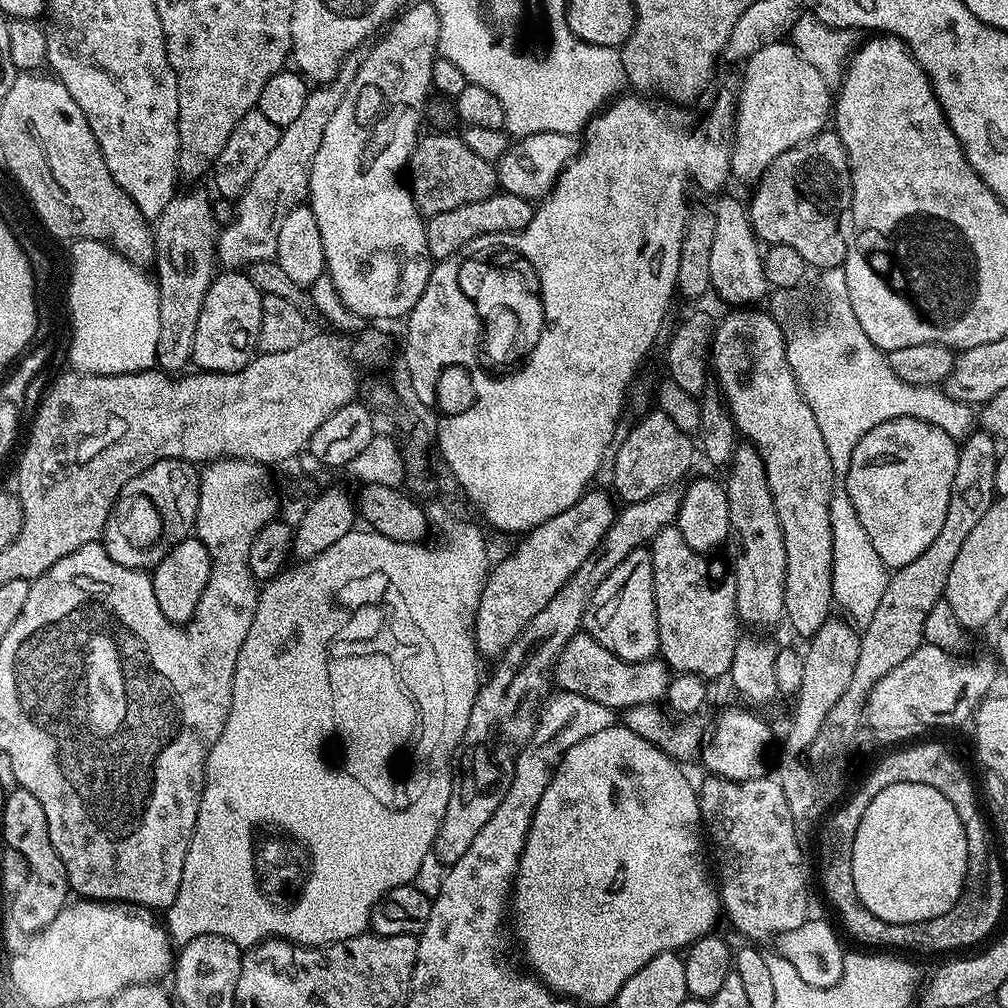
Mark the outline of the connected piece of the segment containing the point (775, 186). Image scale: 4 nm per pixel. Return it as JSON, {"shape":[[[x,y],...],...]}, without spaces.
{"shape":[[[835,131],[819,132],[786,154],[778,154],[755,188],[747,211],[758,241],[768,246],[790,246],[802,254],[805,265],[813,264],[816,270],[843,265],[848,240],[840,233],[840,219],[845,219],[852,202],[852,175],[848,155]]]}

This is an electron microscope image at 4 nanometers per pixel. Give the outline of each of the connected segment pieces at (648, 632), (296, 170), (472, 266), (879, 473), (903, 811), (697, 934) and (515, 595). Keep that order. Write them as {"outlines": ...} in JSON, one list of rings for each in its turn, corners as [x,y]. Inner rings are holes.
{"outlines":[[[[647,547],[636,548],[594,590],[594,598],[584,611],[583,631],[594,637],[606,650],[626,662],[650,660],[657,655],[658,622],[654,598],[652,554]]],[[[337,78],[309,91],[306,106],[302,106],[302,114],[298,114],[290,126],[283,128],[278,146],[270,150],[266,162],[258,166],[258,174],[254,174],[250,186],[246,186],[239,196],[235,205],[235,223],[229,224],[219,233],[216,254],[221,265],[238,270],[248,264],[275,257],[282,218],[307,201],[314,154],[318,154],[318,146],[322,146],[322,134],[326,134],[326,126],[334,110],[338,110],[338,102],[342,102],[347,89],[348,80]]],[[[514,232],[486,234],[474,238],[465,248],[456,252],[462,286],[460,296],[468,300],[468,308],[472,308],[473,314],[476,315],[472,328],[474,341],[472,364],[476,364],[476,368],[468,368],[468,372],[448,372],[448,380],[436,380],[436,384],[432,384],[432,400],[422,400],[423,405],[434,412],[437,431],[442,430],[444,424],[448,424],[448,420],[456,420],[456,416],[464,416],[468,408],[476,408],[476,388],[472,388],[472,372],[480,372],[480,376],[484,376],[484,380],[492,380],[492,384],[504,384],[504,380],[516,380],[520,372],[528,372],[528,364],[532,364],[532,356],[536,356],[536,346],[540,345],[541,341],[540,330],[548,332],[548,315],[546,314],[548,300],[544,300],[543,295],[540,312],[544,318],[532,320],[532,336],[516,336],[516,328],[500,328],[500,320],[492,320],[492,328],[488,328],[486,318],[482,318],[484,314],[480,306],[476,304],[476,256],[478,256],[478,262],[502,262],[503,259],[508,258],[510,263],[518,262],[528,273],[534,273],[532,256],[524,256],[524,252],[516,248],[516,244],[508,244],[508,240],[513,240],[515,236]],[[460,256],[468,256],[468,258],[460,258]]],[[[899,416],[874,426],[874,430],[854,446],[846,494],[850,502],[854,502],[862,530],[866,530],[885,568],[895,570],[914,562],[914,558],[938,538],[938,530],[942,530],[942,522],[946,522],[946,506],[950,503],[950,485],[954,483],[954,470],[958,470],[959,453],[957,441],[952,440],[946,430],[913,416]]],[[[886,786],[867,807],[854,838],[853,876],[866,910],[886,923],[918,923],[955,906],[967,875],[966,834],[954,806],[932,786]]],[[[613,726],[606,730],[598,730],[598,734],[590,734],[590,738],[582,738],[582,742],[578,742],[578,746],[570,746],[570,750],[566,750],[566,754],[560,760],[560,764],[556,767],[550,778],[550,786],[546,786],[546,794],[542,794],[542,802],[538,802],[538,810],[534,810],[534,818],[530,822],[530,830],[528,837],[524,843],[524,849],[520,855],[520,865],[516,868],[516,876],[514,883],[510,888],[510,908],[516,911],[516,936],[520,939],[520,948],[524,951],[524,956],[528,959],[528,964],[533,968],[531,971],[553,993],[559,994],[561,997],[567,998],[577,1005],[580,1004],[608,1004],[611,1005],[616,999],[618,990],[622,990],[622,986],[626,986],[626,982],[630,978],[634,978],[634,974],[638,974],[638,970],[642,970],[642,966],[646,966],[646,962],[650,962],[650,958],[654,958],[663,952],[679,953],[681,950],[687,949],[688,945],[693,944],[696,940],[701,940],[713,931],[712,928],[716,924],[716,919],[721,919],[722,905],[720,903],[720,893],[717,885],[708,877],[708,872],[704,869],[704,852],[700,849],[700,836],[702,840],[702,821],[700,819],[700,801],[698,799],[697,789],[694,784],[688,781],[688,776],[683,772],[681,765],[673,760],[671,755],[663,752],[659,744],[651,744],[646,742],[646,738],[638,738],[629,728],[623,726]]],[[[595,490],[585,492],[570,510],[562,510],[562,514],[550,518],[550,522],[533,528],[505,560],[491,565],[474,617],[476,651],[481,657],[501,657],[532,621],[534,614],[546,610],[546,602],[550,602],[550,598],[566,586],[574,570],[590,558],[616,520],[618,508],[612,505],[613,497],[609,496]]]]}

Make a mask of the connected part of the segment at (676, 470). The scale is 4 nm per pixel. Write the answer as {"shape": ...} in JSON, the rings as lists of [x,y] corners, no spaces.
{"shape":[[[652,410],[649,416],[644,416],[624,436],[624,441],[617,443],[614,448],[616,461],[612,464],[612,484],[616,487],[615,495],[621,496],[624,504],[642,502],[650,498],[650,494],[658,494],[658,490],[679,485],[680,479],[692,468],[692,448],[694,452],[694,440],[691,435],[678,430],[671,418],[659,410]]]}

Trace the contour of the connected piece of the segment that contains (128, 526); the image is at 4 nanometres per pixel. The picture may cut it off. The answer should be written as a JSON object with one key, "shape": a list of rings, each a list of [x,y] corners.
{"shape":[[[163,460],[122,486],[102,537],[107,556],[124,567],[151,570],[175,544],[189,539],[200,501],[200,478],[192,468],[187,460]]]}

